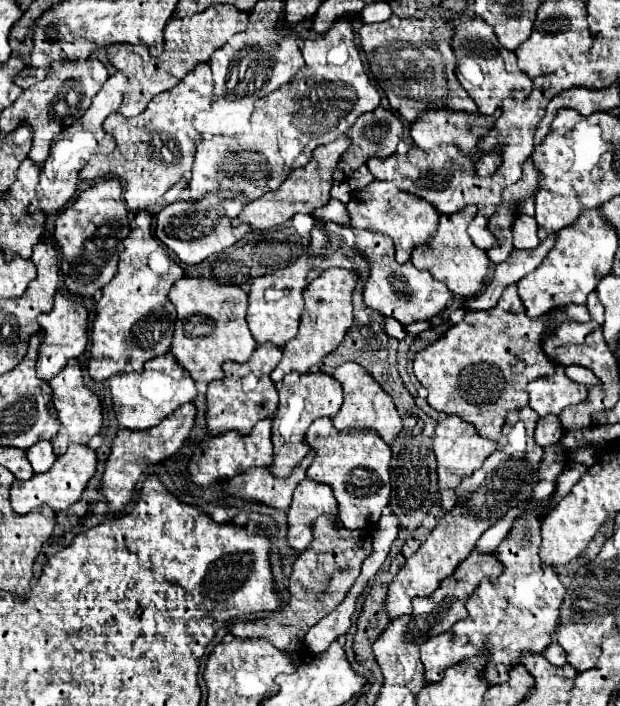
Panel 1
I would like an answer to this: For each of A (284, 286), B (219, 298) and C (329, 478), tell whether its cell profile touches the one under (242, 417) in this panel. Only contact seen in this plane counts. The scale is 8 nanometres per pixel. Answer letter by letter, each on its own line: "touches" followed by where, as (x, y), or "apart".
A: touches (270, 344)
B: touches (231, 361)
C: apart

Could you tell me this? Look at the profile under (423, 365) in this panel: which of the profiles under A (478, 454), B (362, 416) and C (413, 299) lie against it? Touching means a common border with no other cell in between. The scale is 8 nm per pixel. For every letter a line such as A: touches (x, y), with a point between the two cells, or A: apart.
A: touches (469, 424)
B: apart
C: apart

